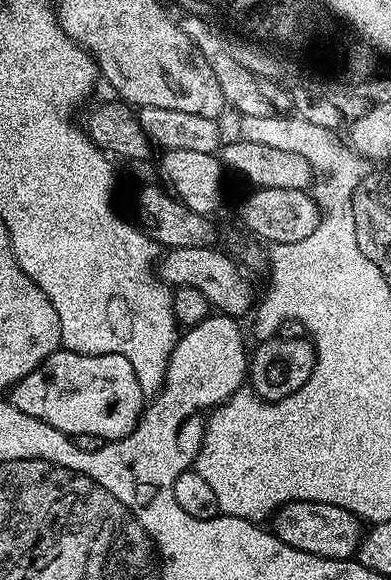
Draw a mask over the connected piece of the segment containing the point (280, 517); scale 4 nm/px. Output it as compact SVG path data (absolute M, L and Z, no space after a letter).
M300 500L282 504L273 513L271 530L280 540L287 542L287 546L295 546L295 550L303 550L319 558L348 560L356 557L357 547L361 545L363 524L352 512L343 510L339 506L331 506L327 502Z

